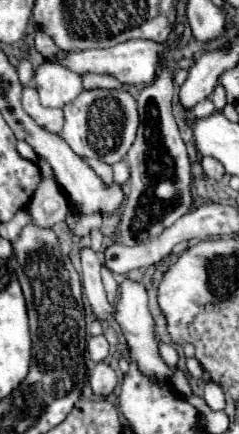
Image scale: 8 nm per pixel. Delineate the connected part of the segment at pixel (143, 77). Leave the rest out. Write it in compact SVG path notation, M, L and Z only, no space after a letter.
M126 41L126 43L118 43L114 47L106 47L106 49L86 49L86 51L70 51L64 53L62 59L58 59L60 65L64 65L66 69L74 71L74 73L106 73L116 77L120 83L124 85L148 85L154 81L156 77L156 69L160 65L162 53L166 51L166 45L154 45L154 41Z

